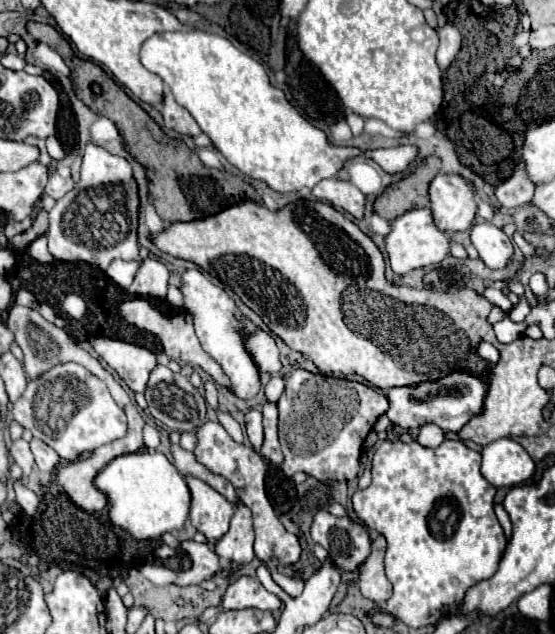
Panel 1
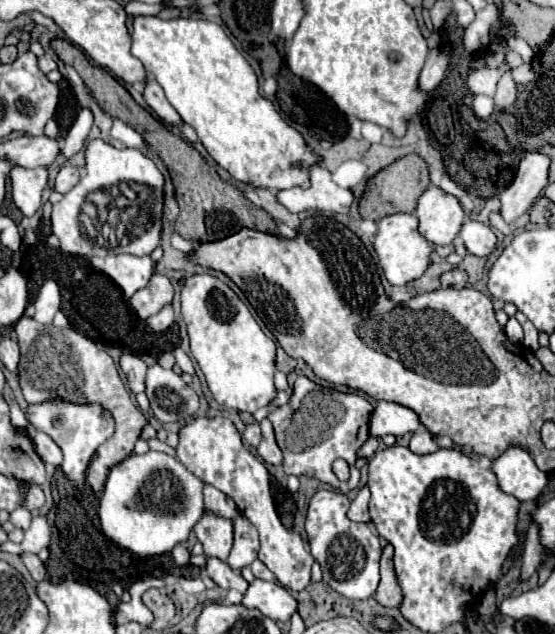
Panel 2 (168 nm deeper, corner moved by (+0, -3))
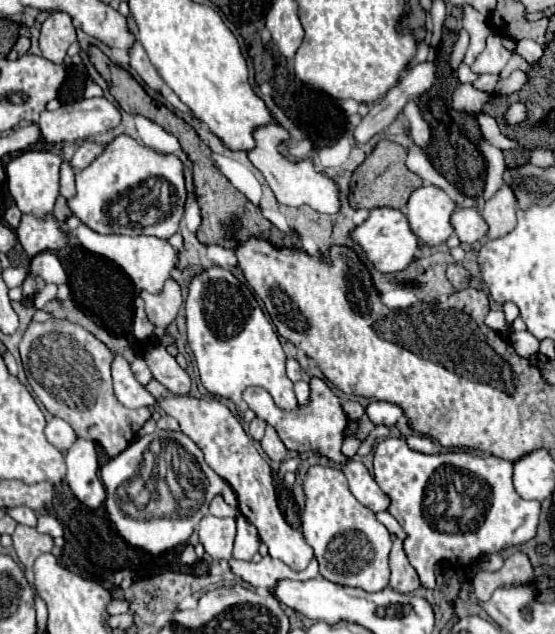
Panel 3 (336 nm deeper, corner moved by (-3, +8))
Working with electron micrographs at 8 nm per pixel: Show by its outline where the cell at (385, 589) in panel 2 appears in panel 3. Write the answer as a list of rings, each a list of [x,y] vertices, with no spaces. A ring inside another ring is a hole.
[[[394,540],[392,544],[392,552],[390,552],[390,588],[396,592],[414,592],[416,588],[420,588],[420,580],[418,574],[414,572],[414,568],[410,568],[406,554],[402,550],[402,540]]]

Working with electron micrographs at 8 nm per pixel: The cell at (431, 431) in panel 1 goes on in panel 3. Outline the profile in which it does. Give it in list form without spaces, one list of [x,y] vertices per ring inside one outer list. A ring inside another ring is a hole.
[[[412,434],[412,436],[406,438],[406,442],[408,442],[410,448],[414,448],[418,452],[424,452],[424,454],[438,452],[438,446],[434,444],[434,440],[428,438],[428,436],[422,436],[422,434]]]

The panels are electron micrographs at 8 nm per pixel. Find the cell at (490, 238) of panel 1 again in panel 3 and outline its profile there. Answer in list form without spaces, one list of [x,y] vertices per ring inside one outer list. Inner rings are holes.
[[[460,208],[452,216],[452,226],[462,242],[482,242],[488,234],[488,224],[474,208]]]

